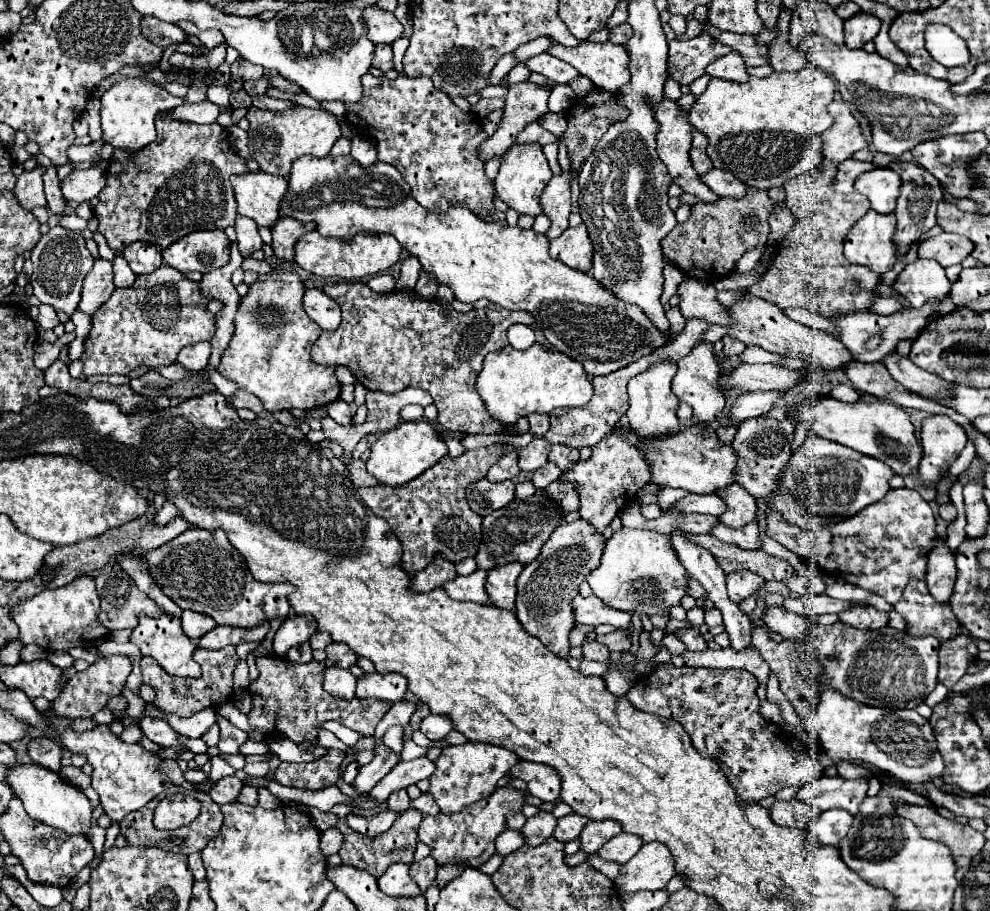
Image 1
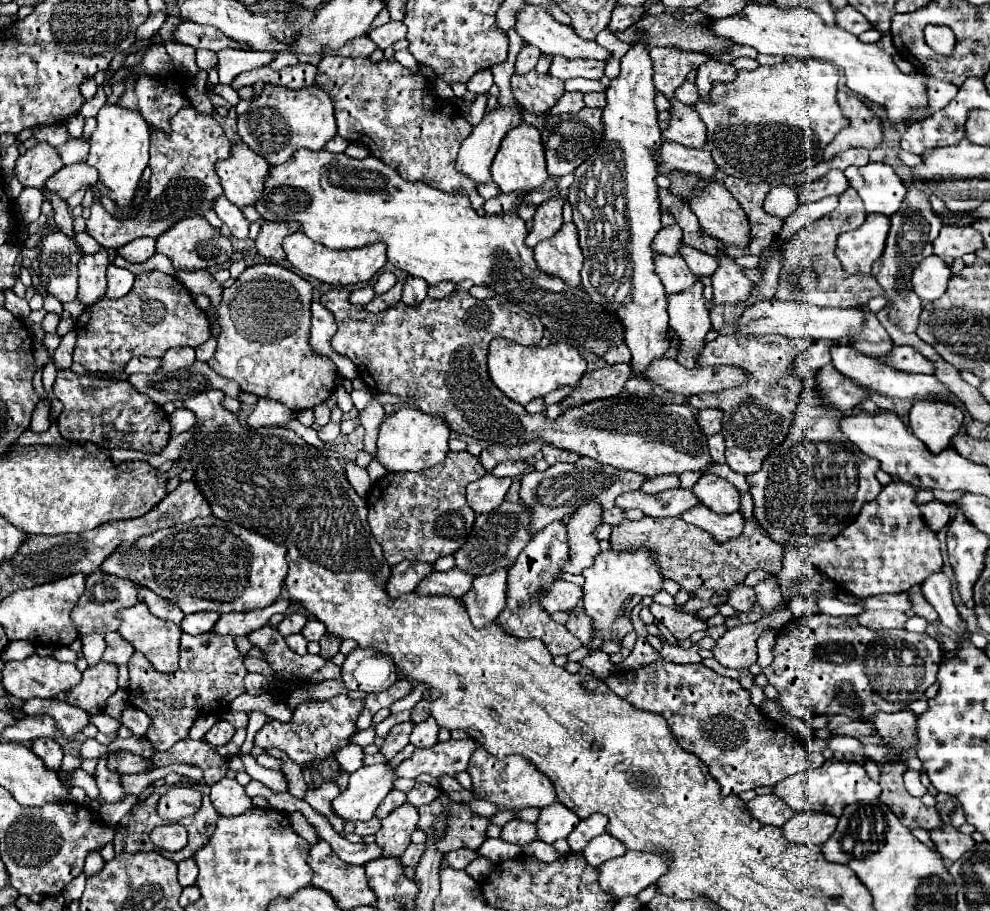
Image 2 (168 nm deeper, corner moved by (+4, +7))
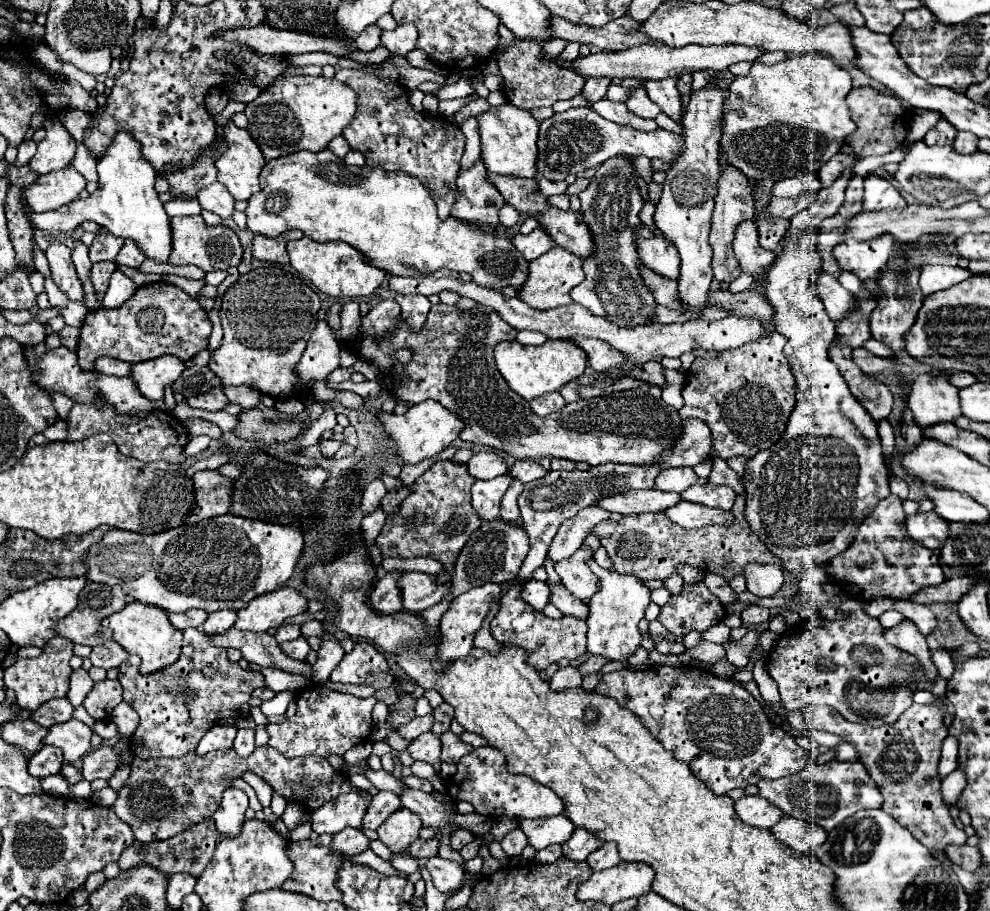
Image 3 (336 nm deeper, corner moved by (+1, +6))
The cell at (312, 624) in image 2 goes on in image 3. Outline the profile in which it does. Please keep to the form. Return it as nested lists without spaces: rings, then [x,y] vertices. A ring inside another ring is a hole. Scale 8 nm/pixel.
[[[308,620],[302,624],[302,636],[308,638],[308,636],[322,636],[324,634],[324,626],[322,622],[318,620]]]

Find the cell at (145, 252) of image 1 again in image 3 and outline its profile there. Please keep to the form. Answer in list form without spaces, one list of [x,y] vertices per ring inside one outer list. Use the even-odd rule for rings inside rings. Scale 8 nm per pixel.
[[[124,240],[118,256],[116,256],[118,264],[130,266],[130,268],[138,268],[144,262],[144,256],[140,256],[140,250],[136,248],[136,244],[132,244],[132,240]]]

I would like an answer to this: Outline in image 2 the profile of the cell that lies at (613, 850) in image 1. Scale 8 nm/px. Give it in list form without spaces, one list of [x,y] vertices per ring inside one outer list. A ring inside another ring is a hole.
[[[601,833],[597,837],[593,837],[589,841],[589,845],[585,847],[583,855],[587,859],[589,865],[593,867],[599,867],[601,863],[605,863],[607,859],[613,859],[613,857],[619,857],[627,851],[625,845],[621,845],[621,841],[617,841],[617,837],[613,835],[607,835],[607,833]]]

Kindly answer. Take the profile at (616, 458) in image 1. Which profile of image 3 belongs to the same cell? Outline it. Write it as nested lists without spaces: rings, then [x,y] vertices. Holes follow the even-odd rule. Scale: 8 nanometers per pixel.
[[[580,548],[576,550],[576,554],[570,558],[570,562],[562,560],[556,564],[556,572],[562,578],[562,584],[570,590],[570,594],[574,596],[574,592],[590,592],[590,578],[594,576],[592,570],[586,566],[586,560],[592,556],[590,550]]]

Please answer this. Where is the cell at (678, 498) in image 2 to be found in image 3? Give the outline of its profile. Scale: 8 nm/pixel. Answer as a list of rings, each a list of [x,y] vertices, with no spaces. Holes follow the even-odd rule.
[[[628,490],[622,494],[604,496],[596,506],[618,512],[618,514],[642,514],[642,512],[664,512],[666,508],[680,502],[680,494],[662,492],[662,490]]]

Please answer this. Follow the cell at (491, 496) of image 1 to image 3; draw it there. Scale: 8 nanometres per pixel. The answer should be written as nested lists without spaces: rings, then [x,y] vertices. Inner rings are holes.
[[[504,474],[492,480],[476,480],[472,484],[472,506],[482,520],[498,518],[498,508],[504,492],[512,484],[512,476]]]

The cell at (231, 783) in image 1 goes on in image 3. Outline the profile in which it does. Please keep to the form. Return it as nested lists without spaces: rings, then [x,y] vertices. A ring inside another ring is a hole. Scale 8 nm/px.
[[[228,788],[228,792],[224,792],[222,796],[220,808],[212,816],[216,830],[224,838],[240,836],[246,810],[248,810],[248,796],[238,788]]]

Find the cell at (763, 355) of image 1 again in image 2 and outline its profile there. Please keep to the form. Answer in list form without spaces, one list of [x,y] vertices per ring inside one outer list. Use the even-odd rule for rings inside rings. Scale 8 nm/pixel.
[[[761,335],[761,337],[717,337],[709,341],[697,359],[699,365],[737,365],[749,373],[749,381],[741,389],[729,389],[719,393],[701,393],[689,397],[693,407],[719,407],[725,411],[723,417],[723,437],[725,437],[725,457],[727,465],[741,475],[757,473],[765,457],[775,451],[783,439],[787,439],[793,415],[797,411],[803,381],[789,373],[791,361],[795,355],[811,347],[811,339],[789,339],[783,335]]]

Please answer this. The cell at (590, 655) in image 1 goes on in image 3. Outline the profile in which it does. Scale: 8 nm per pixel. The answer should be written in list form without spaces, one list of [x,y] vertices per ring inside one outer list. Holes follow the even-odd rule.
[[[548,584],[550,588],[550,602],[566,616],[576,616],[580,620],[586,620],[588,616],[588,606],[580,604],[562,584]]]

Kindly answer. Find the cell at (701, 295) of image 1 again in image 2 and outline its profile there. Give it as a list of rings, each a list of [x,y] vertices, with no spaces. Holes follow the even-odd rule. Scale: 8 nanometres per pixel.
[[[655,255],[655,271],[661,277],[667,295],[687,291],[695,285],[697,277],[691,273],[687,263],[681,255],[667,257],[667,255]]]

